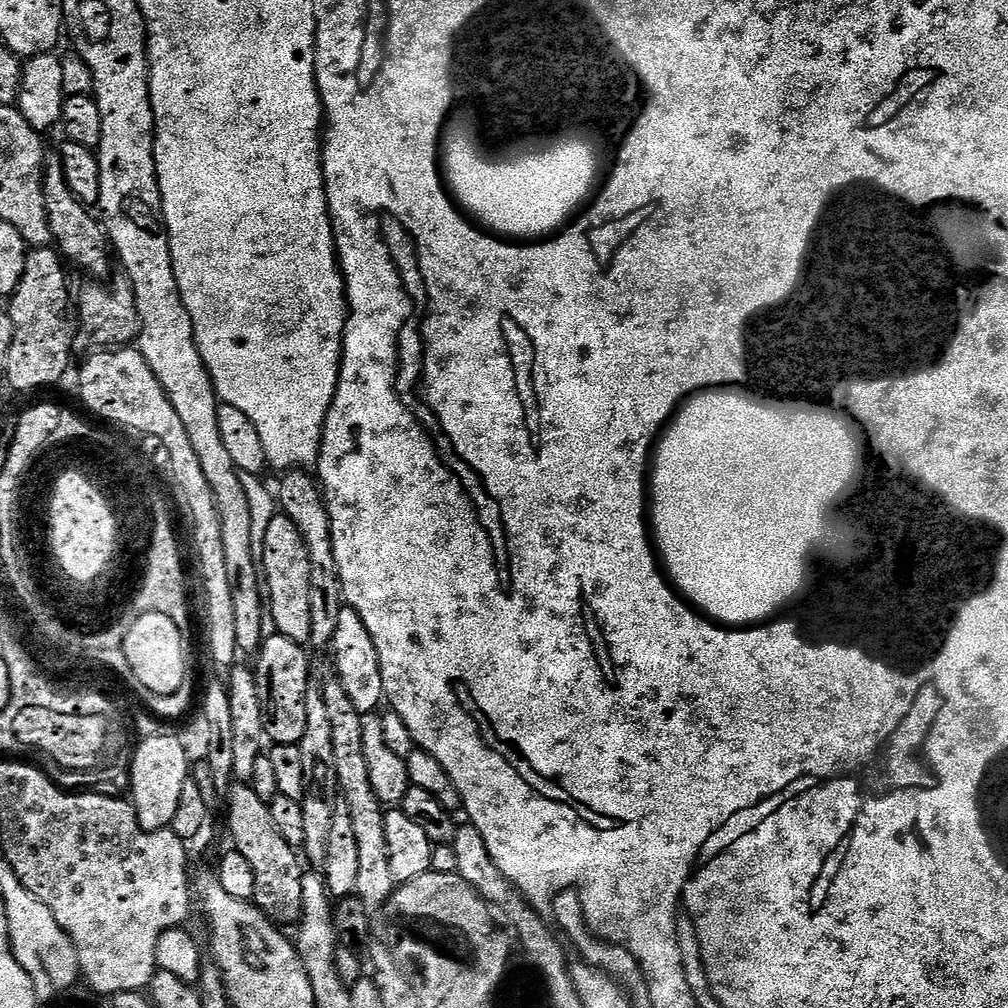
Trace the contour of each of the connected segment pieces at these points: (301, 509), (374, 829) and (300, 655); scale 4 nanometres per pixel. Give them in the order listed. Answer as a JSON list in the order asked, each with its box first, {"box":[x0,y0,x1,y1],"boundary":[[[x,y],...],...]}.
[{"box":[278,470,346,649],"boundary":[[[292,470],[278,488],[278,508],[283,515],[298,526],[298,532],[308,547],[310,554],[310,622],[312,623],[311,647],[327,649],[334,638],[334,630],[338,626],[338,612],[346,607],[344,591],[340,585],[338,566],[334,562],[334,546],[332,545],[332,527],[328,517],[328,507],[324,504],[324,493],[315,475],[304,470]]]},{"box":[322,679,398,914],"boundary":[[[325,679],[322,687],[330,717],[330,730],[334,733],[334,766],[340,783],[338,792],[350,810],[354,836],[358,838],[358,886],[355,895],[366,902],[368,912],[380,914],[398,885],[394,870],[390,870],[390,850],[384,821],[386,808],[380,803],[378,794],[374,794],[374,786],[370,786],[370,770],[366,770],[366,754],[362,752],[362,713],[354,710],[354,702],[346,698],[346,690],[340,680]]]},{"box":[254,634,314,744],"boundary":[[[279,634],[265,636],[258,655],[255,657],[254,671],[258,682],[258,698],[262,698],[262,714],[259,719],[264,723],[263,735],[272,744],[299,744],[302,734],[306,734],[306,690],[314,679],[312,660],[308,657],[309,649]]]}]

